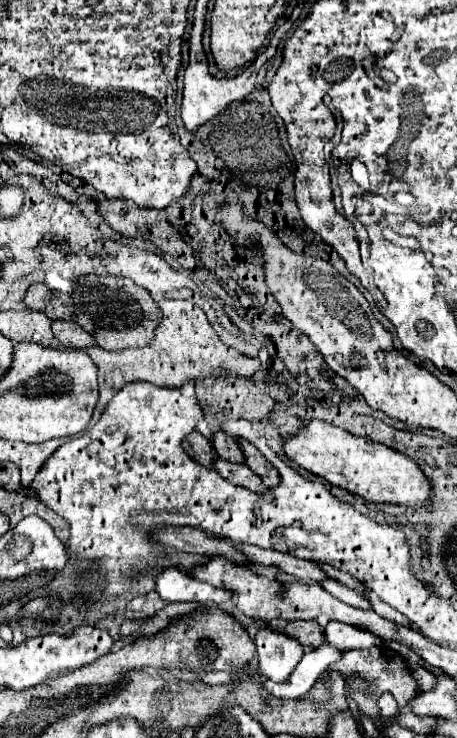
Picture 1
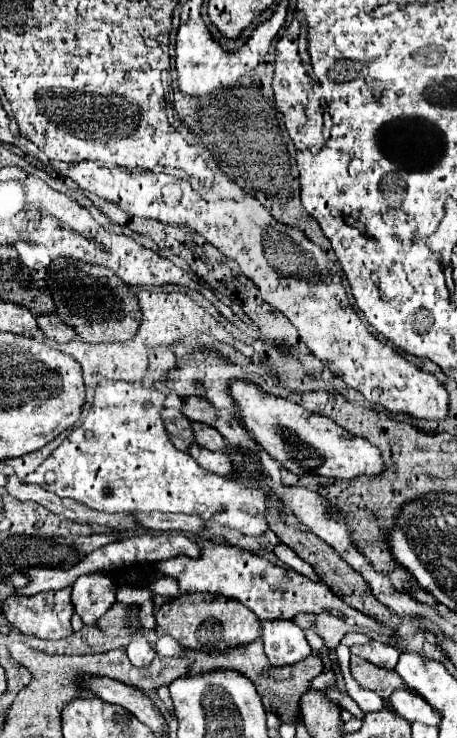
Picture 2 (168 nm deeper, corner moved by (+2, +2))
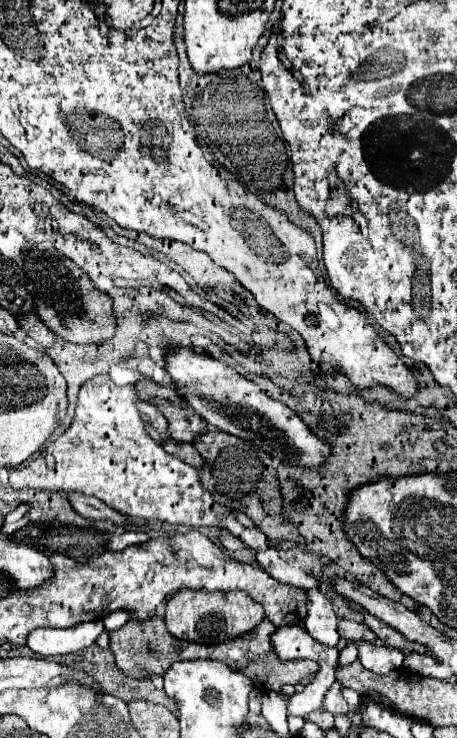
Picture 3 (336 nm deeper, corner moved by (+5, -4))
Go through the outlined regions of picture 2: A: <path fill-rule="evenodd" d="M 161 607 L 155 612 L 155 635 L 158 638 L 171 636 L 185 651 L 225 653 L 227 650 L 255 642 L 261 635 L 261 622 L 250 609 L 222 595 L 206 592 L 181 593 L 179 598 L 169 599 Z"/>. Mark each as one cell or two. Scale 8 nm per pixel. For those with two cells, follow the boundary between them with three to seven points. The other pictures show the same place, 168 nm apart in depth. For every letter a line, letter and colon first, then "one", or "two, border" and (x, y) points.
A: one

